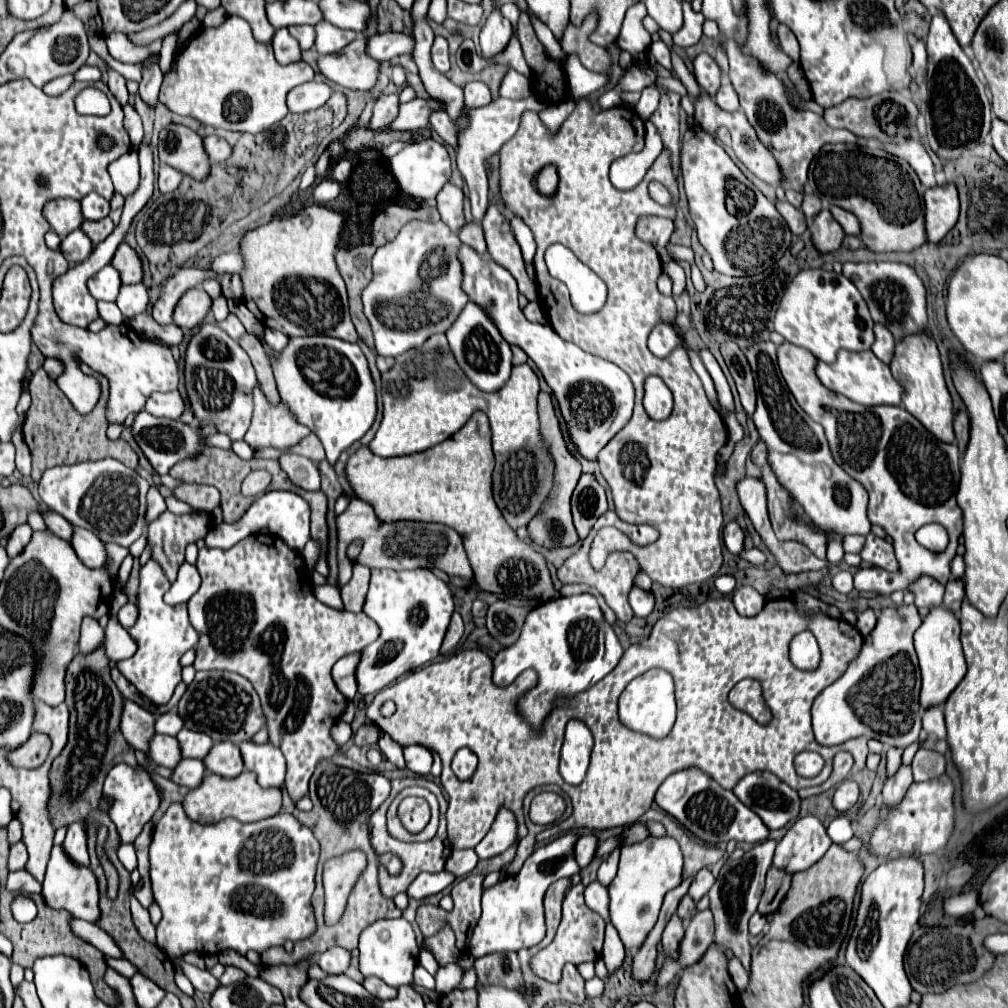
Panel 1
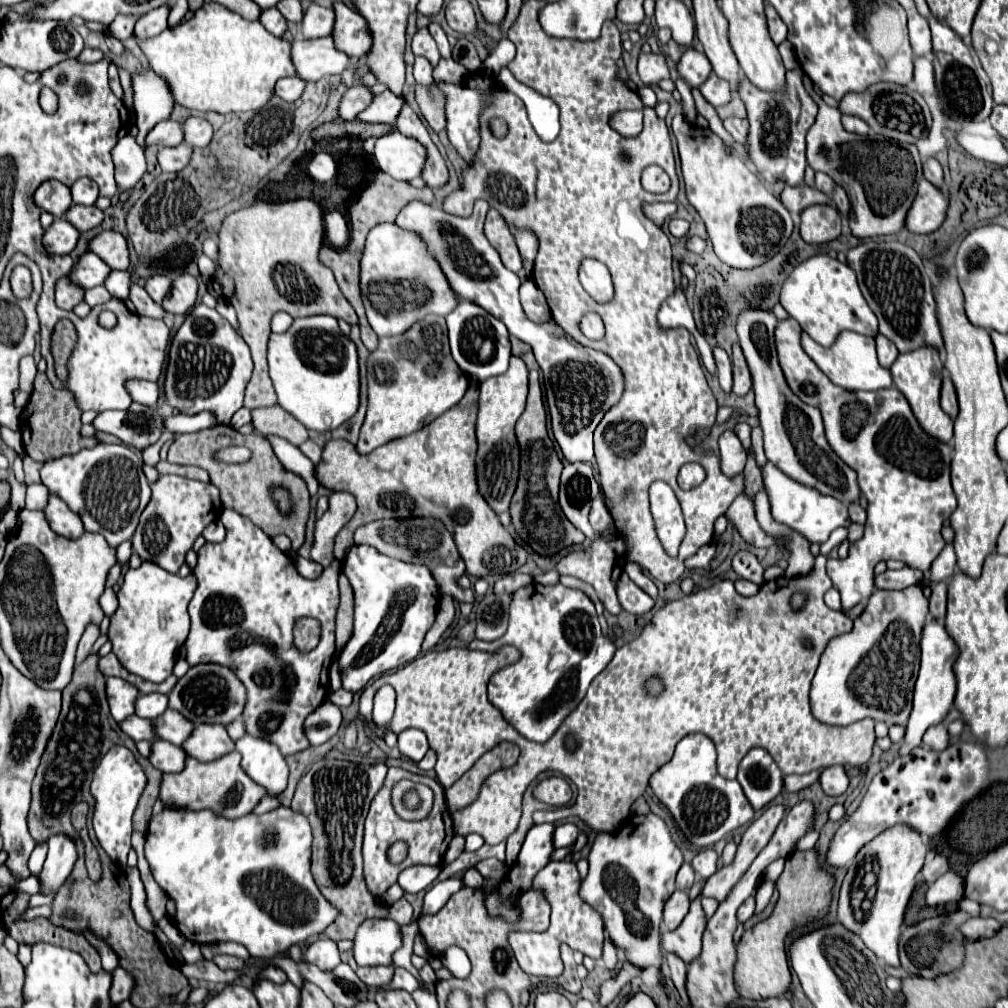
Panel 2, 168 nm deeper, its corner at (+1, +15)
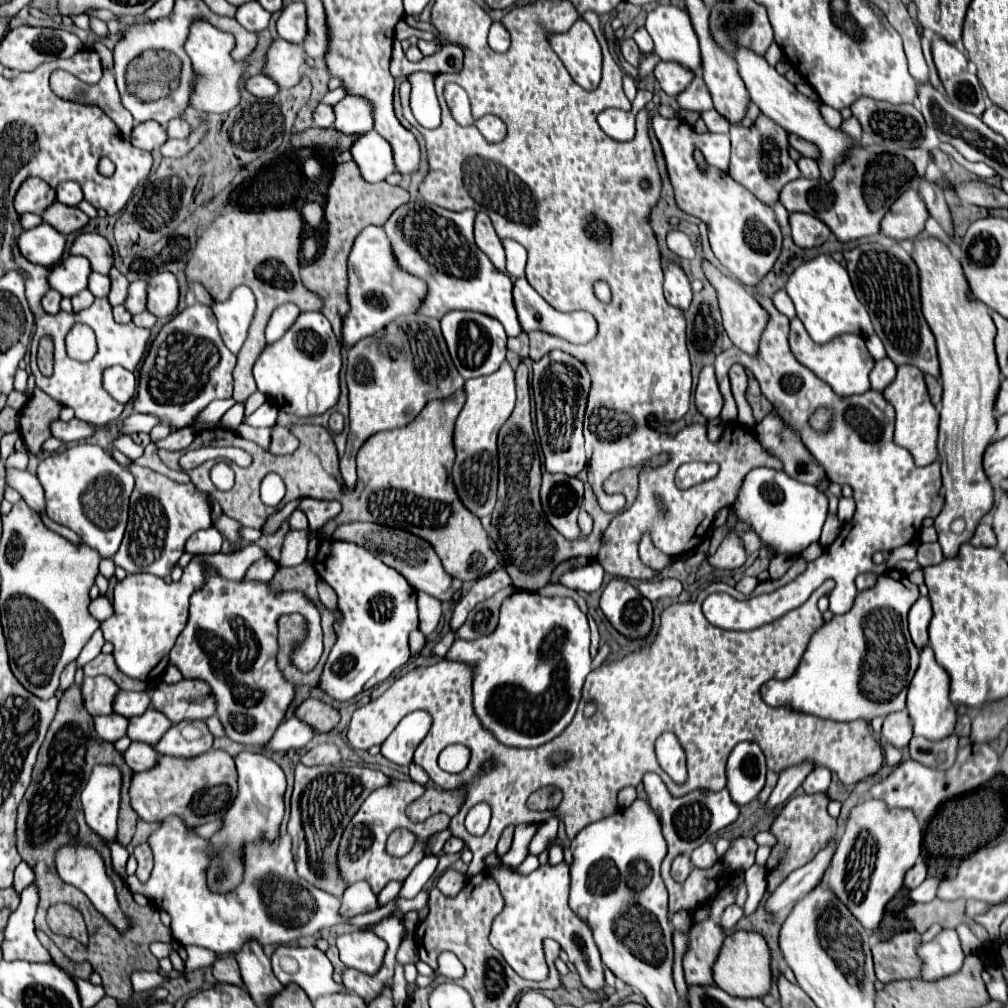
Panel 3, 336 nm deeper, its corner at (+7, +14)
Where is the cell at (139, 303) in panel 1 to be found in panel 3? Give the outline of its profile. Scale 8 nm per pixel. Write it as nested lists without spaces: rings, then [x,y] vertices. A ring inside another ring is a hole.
[[[92,272],[88,278],[88,290],[96,296],[96,298],[106,298],[110,292],[110,280],[102,274]]]

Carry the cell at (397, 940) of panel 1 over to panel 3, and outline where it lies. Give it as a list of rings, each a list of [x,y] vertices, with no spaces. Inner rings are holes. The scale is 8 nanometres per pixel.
[[[370,930],[342,934],[338,936],[336,946],[340,950],[340,960],[348,968],[356,968],[366,974],[376,974],[380,970],[386,952],[386,942]]]

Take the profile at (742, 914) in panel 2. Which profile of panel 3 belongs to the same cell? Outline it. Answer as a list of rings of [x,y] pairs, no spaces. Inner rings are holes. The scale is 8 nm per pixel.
[[[738,904],[728,906],[728,908],[722,912],[722,918],[720,918],[720,926],[722,926],[722,930],[730,932],[730,930],[738,924],[738,920],[740,920],[742,916],[744,916],[744,912],[742,912],[742,908],[740,908]]]

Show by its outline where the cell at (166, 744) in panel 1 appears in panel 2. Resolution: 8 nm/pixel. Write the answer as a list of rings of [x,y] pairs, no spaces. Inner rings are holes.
[[[132,715],[132,717],[128,717],[126,721],[122,721],[120,727],[122,727],[122,731],[124,731],[128,737],[132,737],[136,743],[138,743],[138,741],[144,741],[144,739],[150,741],[150,743],[154,743],[154,741],[158,739],[152,721],[150,721],[150,719],[142,719],[142,717],[138,717],[138,715]]]

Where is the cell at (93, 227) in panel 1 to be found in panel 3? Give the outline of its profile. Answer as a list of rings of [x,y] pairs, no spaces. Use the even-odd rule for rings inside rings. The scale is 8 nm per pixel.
[[[60,202],[50,204],[44,214],[42,220],[48,222],[52,228],[56,228],[60,234],[72,234],[82,230],[88,224],[88,216],[80,210],[80,208],[68,208]]]

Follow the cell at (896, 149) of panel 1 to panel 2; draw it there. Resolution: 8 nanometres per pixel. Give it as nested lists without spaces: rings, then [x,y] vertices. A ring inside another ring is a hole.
[[[934,157],[926,159],[926,161],[922,163],[922,167],[924,167],[924,177],[926,177],[928,181],[932,181],[932,183],[934,183],[934,185],[938,185],[938,187],[942,187],[942,185],[944,185],[942,167],[940,167],[940,163],[938,163]]]

